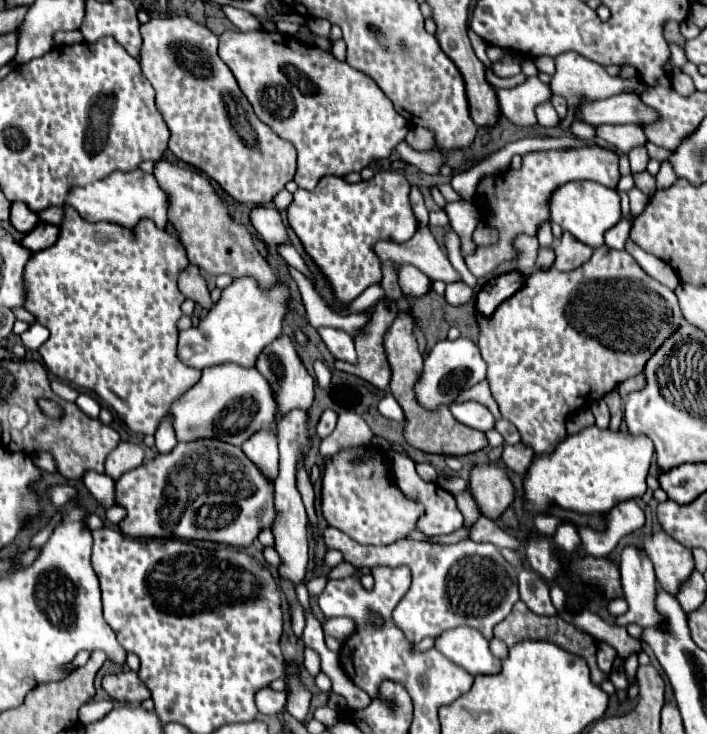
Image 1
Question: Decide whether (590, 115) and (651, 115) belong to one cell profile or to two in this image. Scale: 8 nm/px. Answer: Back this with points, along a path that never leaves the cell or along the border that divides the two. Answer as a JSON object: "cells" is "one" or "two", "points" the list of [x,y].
{"cells":"one","points":[[621,115]]}

